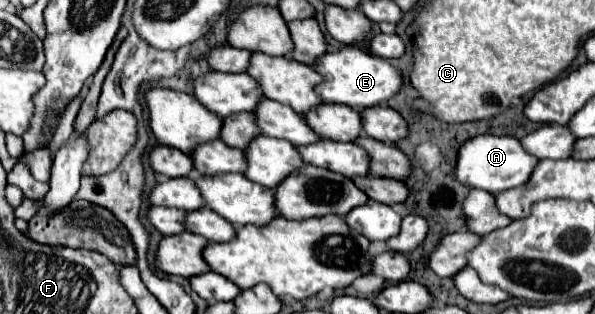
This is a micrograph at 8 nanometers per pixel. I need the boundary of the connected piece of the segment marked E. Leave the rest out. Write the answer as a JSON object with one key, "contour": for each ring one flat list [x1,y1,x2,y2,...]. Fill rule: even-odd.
{"contour":[[345,46,339,52,327,52,313,68,323,74,323,82,317,86,317,94,323,98,323,102,345,104,359,108,359,112,389,102,403,86,401,70,393,68,385,58,369,54,357,46]]}

